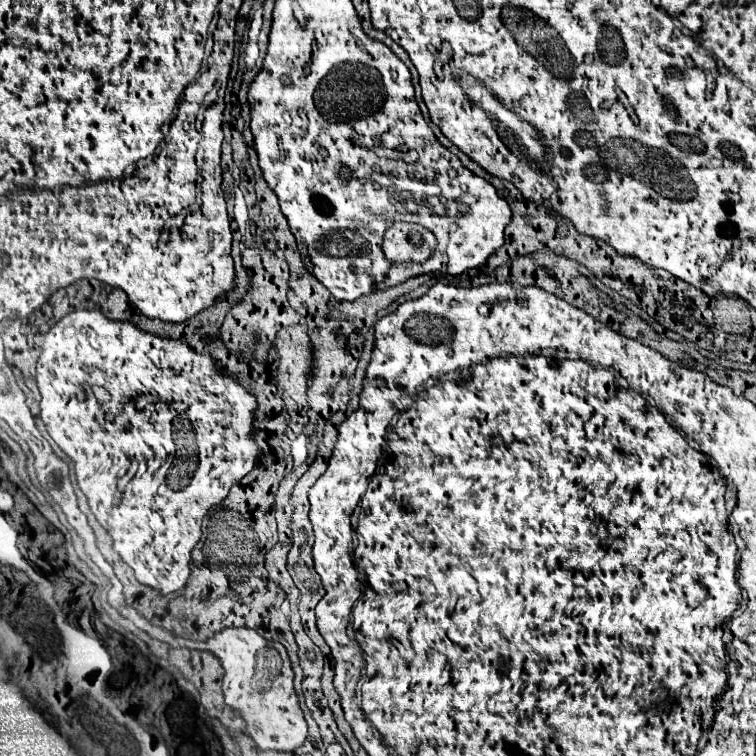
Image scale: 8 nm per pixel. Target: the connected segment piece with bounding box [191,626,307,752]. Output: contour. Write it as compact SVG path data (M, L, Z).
M223 628L205 642L191 642L191 648L211 650L225 668L225 704L235 708L247 722L247 732L261 750L293 752L307 740L307 722L293 688L293 668L283 644L265 640L253 628Z

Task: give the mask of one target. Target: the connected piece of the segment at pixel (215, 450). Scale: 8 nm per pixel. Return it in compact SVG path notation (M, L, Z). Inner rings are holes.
M75 310L67 316L63 316L51 332L45 336L43 352L37 362L37 374L35 374L39 392L41 392L41 420L45 422L45 428L49 436L61 446L61 450L75 462L75 474L79 488L85 494L87 504L92 514L111 536L113 536L113 548L119 552L123 562L127 562L141 584L163 590L163 594L171 594L175 590L181 590L189 580L189 562L191 562L191 550L197 546L201 538L201 522L211 506L219 504L227 494L229 488L239 482L247 472L253 470L259 448L249 438L253 430L253 410L257 408L255 398L241 388L231 378L225 378L215 368L213 360L209 356L195 354L187 342L183 340L165 340L153 334L147 334L133 326L131 322L115 322L105 318L99 310ZM93 386L103 386L111 392L111 400L97 400L93 394Z

